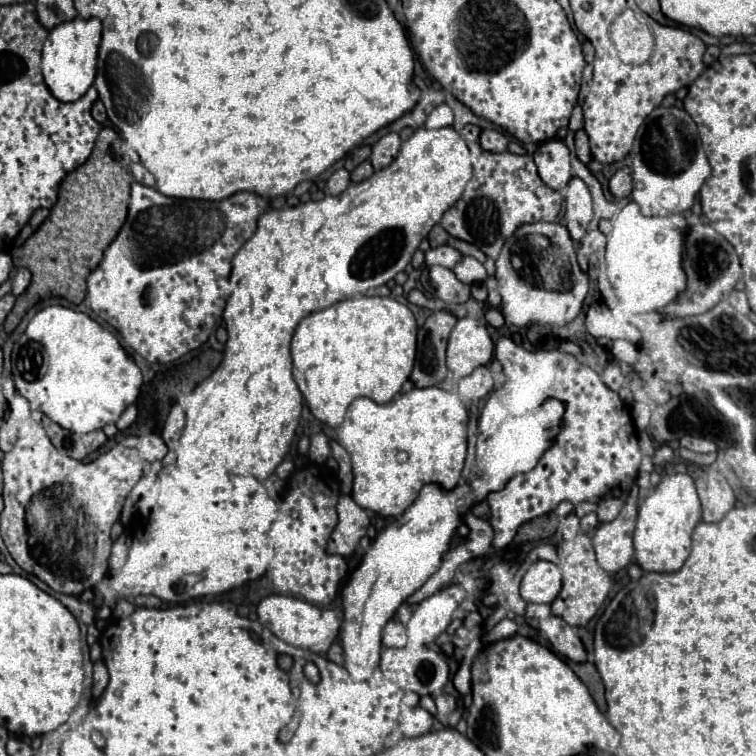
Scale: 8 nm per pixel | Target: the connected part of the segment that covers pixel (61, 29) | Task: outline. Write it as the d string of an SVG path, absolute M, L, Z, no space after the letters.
M76 17L74 21L60 23L48 33L42 49L42 75L46 87L58 101L64 103L78 101L92 87L96 77L100 37L102 37L100 19L80 19L80 17Z

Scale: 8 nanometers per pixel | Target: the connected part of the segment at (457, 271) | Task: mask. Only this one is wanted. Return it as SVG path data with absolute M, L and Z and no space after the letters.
M462 257L458 261L458 265L452 269L454 275L462 281L462 283L484 283L486 281L486 269L482 263L478 263L474 257Z

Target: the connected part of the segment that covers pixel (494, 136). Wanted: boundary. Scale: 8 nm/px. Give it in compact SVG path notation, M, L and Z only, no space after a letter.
M484 129L480 135L480 145L484 151L490 153L502 153L508 149L508 137L504 133L500 133L498 129Z

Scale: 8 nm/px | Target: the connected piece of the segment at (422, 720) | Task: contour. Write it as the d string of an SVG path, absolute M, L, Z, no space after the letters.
M420 705L404 707L400 713L400 729L406 737L426 735L432 729L432 723L434 723L434 717Z

